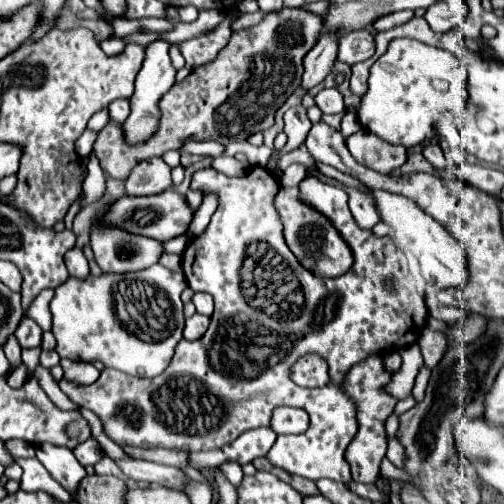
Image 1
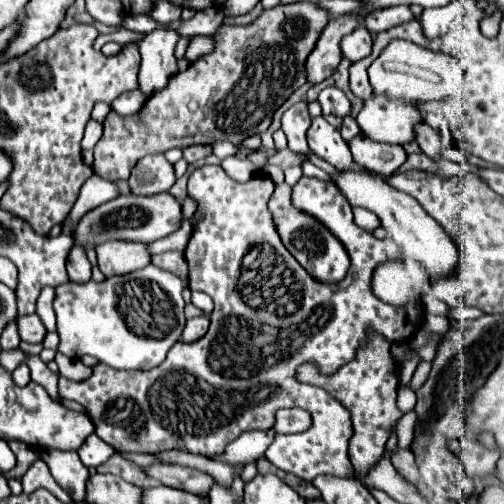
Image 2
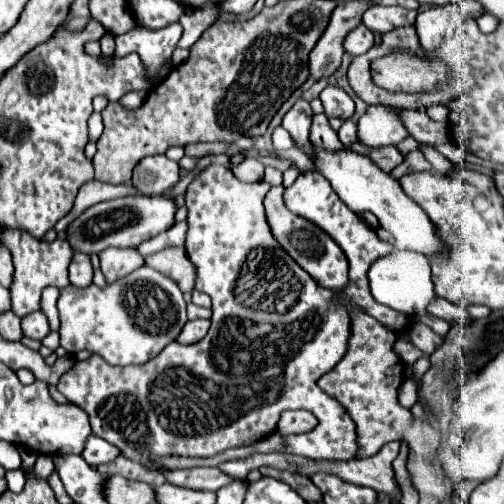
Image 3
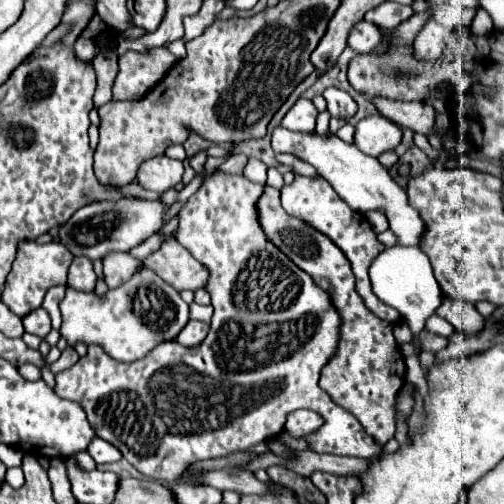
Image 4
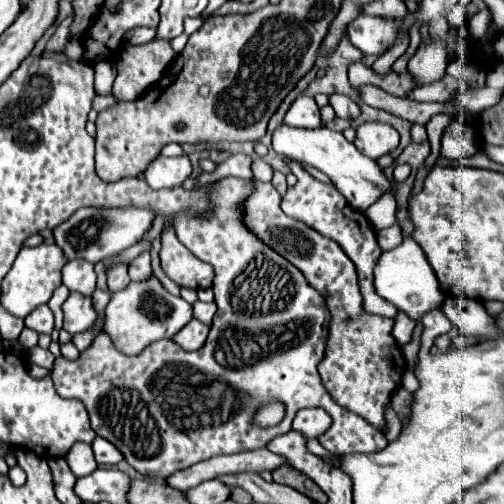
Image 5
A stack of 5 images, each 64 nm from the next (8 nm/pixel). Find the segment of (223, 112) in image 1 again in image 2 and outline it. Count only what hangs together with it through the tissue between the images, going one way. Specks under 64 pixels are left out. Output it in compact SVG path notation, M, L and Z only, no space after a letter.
M312 2L280 4L280 6L276 6L276 8L264 10L262 16L260 16L258 20L254 20L252 24L248 24L248 26L226 26L226 24L222 24L222 26L218 28L218 32L214 34L214 38L216 38L216 50L214 50L210 56L204 56L202 60L196 60L194 64L190 64L186 72L178 72L162 92L154 94L154 96L144 104L144 108L142 108L140 114L126 116L126 118L118 116L116 112L110 112L110 114L108 114L108 118L106 118L106 122L104 122L104 134L102 134L102 138L98 140L98 144L94 146L94 170L96 170L100 176L104 176L106 180L110 180L110 182L114 182L114 180L128 180L130 170L134 168L134 164L136 164L140 158L148 156L148 154L164 154L164 152L170 150L170 148L186 148L186 146L192 146L192 144L212 144L212 142L216 142L216 140L228 140L228 142L232 142L232 144L240 144L240 142L242 142L244 138L248 138L248 136L266 132L268 126L272 124L272 114L288 100L288 96L290 96L296 88L300 88L300 86L306 82L304 62L306 62L308 54L312 52L312 48L316 46L316 40L320 38L320 32L326 28L326 24L328 24L328 12L322 10L322 8L318 8L318 6L312 4Z

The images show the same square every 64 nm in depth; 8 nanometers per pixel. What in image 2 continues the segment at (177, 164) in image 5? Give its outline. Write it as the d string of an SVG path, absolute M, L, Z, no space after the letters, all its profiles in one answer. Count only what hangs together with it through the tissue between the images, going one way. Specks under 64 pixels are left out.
M156 154L156 156L142 158L132 168L128 186L132 194L150 196L150 194L168 192L174 182L176 182L176 176L174 176L172 164L164 158L164 154Z

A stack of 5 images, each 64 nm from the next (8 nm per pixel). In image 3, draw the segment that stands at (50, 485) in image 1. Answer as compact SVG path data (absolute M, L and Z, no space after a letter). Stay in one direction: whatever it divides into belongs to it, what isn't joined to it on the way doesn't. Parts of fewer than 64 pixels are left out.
M38 456L36 464L34 464L34 468L32 468L32 472L34 472L38 478L42 478L42 480L48 480L48 476L52 474L52 470L54 470L54 466L52 466L52 458L50 458L50 456Z

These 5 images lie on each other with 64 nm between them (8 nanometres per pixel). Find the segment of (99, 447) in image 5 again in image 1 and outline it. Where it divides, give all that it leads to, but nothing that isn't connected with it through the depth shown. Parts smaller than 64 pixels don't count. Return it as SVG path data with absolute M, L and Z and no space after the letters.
M88 438L86 442L78 444L72 452L74 452L76 460L78 460L82 466L94 466L98 460L102 460L100 450L98 450L98 442L96 442L94 438Z

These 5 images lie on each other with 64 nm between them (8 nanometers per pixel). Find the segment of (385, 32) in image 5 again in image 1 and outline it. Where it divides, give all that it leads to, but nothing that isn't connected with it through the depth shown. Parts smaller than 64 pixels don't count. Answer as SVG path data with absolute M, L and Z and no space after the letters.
M368 30L348 32L338 40L338 56L336 60L354 66L356 62L368 60L374 54L374 38Z

